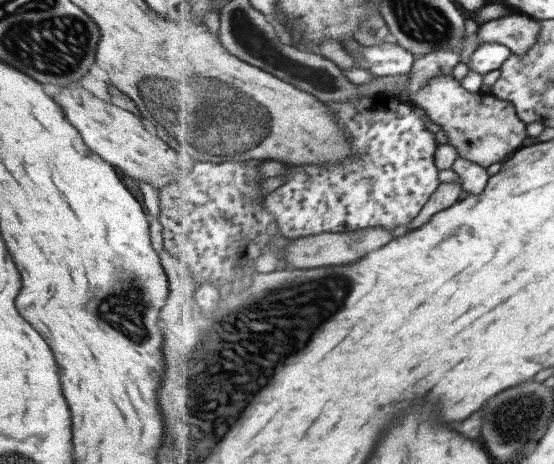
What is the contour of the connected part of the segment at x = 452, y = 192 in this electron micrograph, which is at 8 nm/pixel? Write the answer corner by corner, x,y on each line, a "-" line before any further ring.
441,182
441,186
432,194
428,203
426,203
421,214
409,224
409,232
420,229
422,225
426,225
436,213
440,213
446,209
450,209
452,205
458,203
460,195
462,195
463,182

